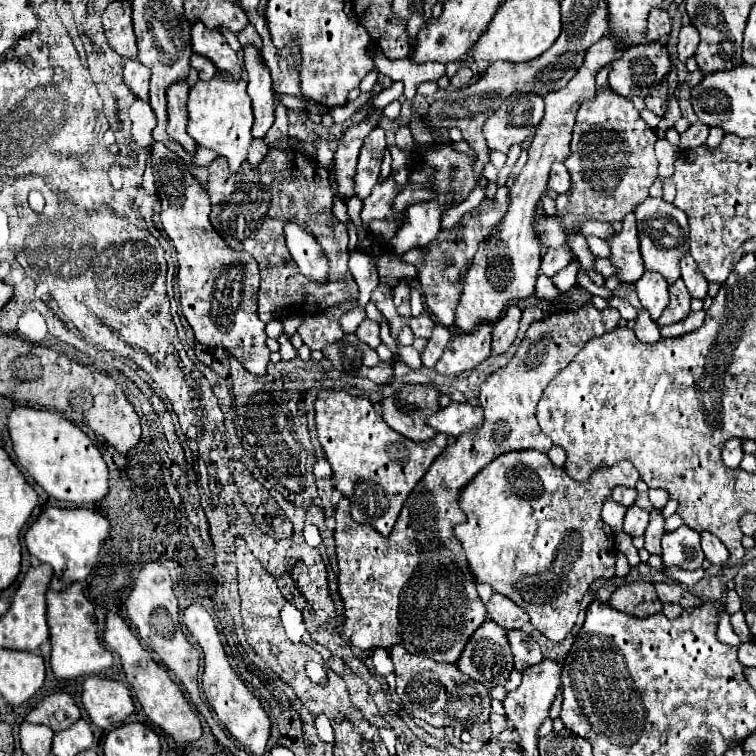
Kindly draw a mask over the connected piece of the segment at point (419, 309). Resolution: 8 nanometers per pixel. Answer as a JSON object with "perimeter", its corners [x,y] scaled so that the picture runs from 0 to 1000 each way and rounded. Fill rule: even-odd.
{"perimeter":[[[546,381],[542,390],[544,415],[546,419],[554,418],[561,411],[560,392],[556,385]]]}

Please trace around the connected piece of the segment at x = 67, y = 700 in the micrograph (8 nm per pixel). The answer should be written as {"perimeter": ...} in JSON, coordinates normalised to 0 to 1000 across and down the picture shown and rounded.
{"perimeter":[[[89,917],[62,919],[41,943],[36,943],[36,954],[49,959],[62,959],[73,970],[94,962],[107,948],[104,935]]]}

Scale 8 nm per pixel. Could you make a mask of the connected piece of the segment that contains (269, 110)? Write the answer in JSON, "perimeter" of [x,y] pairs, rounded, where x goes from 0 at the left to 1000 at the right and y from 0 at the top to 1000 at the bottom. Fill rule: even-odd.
{"perimeter":[[[337,60],[321,62],[324,73],[324,91],[329,99],[329,128],[335,134],[335,181],[351,181],[353,171],[361,165],[361,139],[364,139],[364,120],[358,115],[358,97],[348,81],[345,67]]]}

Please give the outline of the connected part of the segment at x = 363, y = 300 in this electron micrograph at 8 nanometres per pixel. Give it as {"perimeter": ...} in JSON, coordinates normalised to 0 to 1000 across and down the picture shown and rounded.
{"perimeter":[[[467,337],[462,343],[462,356],[467,369],[475,377],[475,398],[472,398],[472,409],[483,409],[483,403],[491,398],[491,388],[493,382],[501,377],[501,364],[499,364],[499,353],[496,348],[485,340],[485,337]]]}

